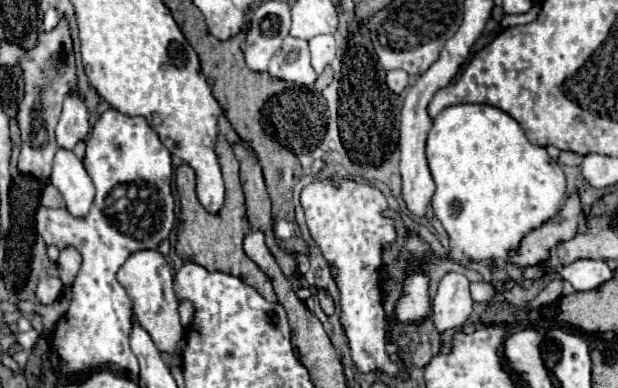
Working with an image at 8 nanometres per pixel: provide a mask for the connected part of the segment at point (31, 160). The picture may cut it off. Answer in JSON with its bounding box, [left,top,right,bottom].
[18,18,78,178]

